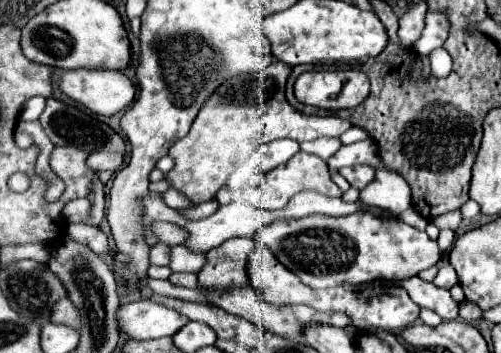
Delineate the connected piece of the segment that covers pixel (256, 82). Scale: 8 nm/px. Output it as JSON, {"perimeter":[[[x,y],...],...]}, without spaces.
{"perimeter":[[[275,61],[261,73],[227,79],[207,99],[191,125],[191,131],[169,149],[169,157],[175,161],[175,167],[167,173],[171,187],[199,205],[215,197],[215,193],[225,185],[233,167],[239,161],[245,161],[257,149],[257,145],[285,137],[297,143],[315,141],[319,137],[339,137],[351,127],[347,119],[303,115],[293,109],[285,99],[285,83],[289,73],[291,67],[287,63]]]}

